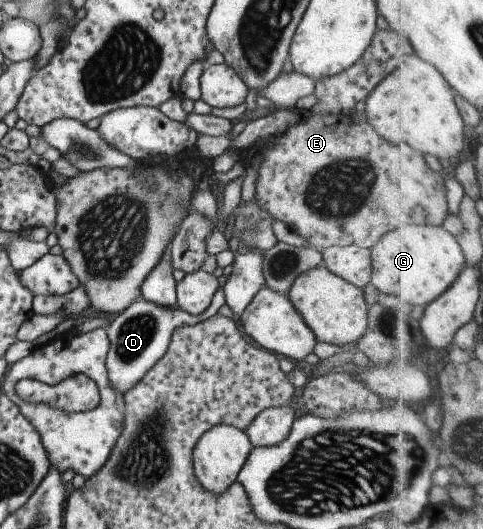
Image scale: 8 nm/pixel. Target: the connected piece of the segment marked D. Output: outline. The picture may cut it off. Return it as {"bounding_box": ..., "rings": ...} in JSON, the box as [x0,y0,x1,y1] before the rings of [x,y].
{"bounding_box":[105,275,228,399],"rings":[[[225,275],[217,278],[219,280],[219,289],[215,292],[213,298],[211,298],[209,308],[202,314],[199,314],[199,316],[193,316],[180,307],[165,308],[161,304],[157,306],[157,304],[149,302],[147,298],[139,296],[125,312],[121,312],[121,314],[113,317],[111,326],[106,329],[110,340],[110,347],[105,359],[105,366],[107,366],[107,374],[109,374],[109,384],[120,393],[120,399],[167,352],[171,338],[173,338],[173,332],[177,328],[197,324],[218,313],[218,310],[225,305],[223,284],[225,284],[227,279],[228,276]]]}

